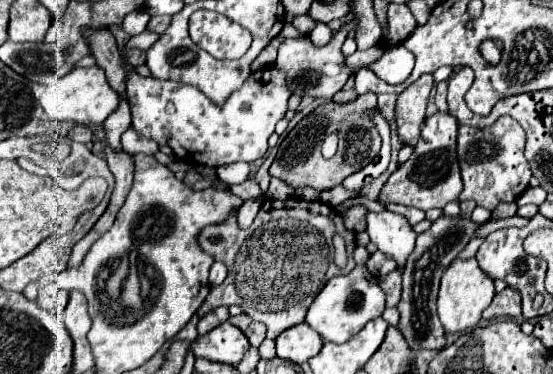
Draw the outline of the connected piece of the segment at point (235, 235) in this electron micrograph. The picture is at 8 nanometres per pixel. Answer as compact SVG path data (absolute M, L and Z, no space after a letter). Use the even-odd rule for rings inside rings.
M293 196L287 200L265 200L255 222L247 230L241 230L235 218L223 226L207 226L199 236L199 244L215 260L223 262L229 268L229 274L223 284L209 290L203 306L193 314L187 326L175 334L175 340L193 342L197 338L197 322L201 316L213 308L231 304L239 304L247 316L263 322L267 326L267 338L277 338L283 330L305 320L311 302L327 280L355 268L353 250L357 246L355 234L345 228L343 218L335 208L321 200L305 202ZM333 234L341 234L347 242L349 264L343 270L333 262Z

